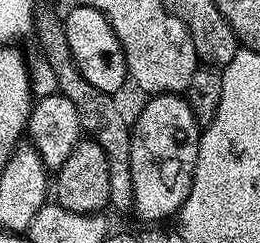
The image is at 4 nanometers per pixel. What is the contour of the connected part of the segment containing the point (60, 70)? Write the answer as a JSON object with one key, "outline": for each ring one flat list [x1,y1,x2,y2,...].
{"outline":[[56,40,43,46,42,59,53,68,53,76,57,76,58,93,71,100,77,111,80,129,95,142,101,145,108,161,109,196,108,205,121,214,129,214,134,206,132,190,132,146,130,123,127,122,114,103,114,97,89,84,77,67,73,64,71,53,66,42]]}

